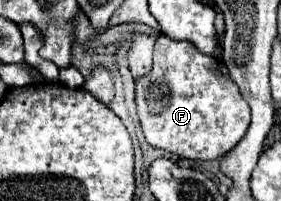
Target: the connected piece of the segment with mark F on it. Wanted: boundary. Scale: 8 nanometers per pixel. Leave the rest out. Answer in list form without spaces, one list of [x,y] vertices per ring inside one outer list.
[[[160,35],[154,45],[154,65],[150,75],[136,79],[136,105],[146,141],[152,147],[170,151],[184,159],[210,161],[224,157],[238,145],[250,125],[250,107],[242,99],[236,83],[230,79],[226,65],[216,57],[200,53],[192,43],[174,41],[166,35]]]

